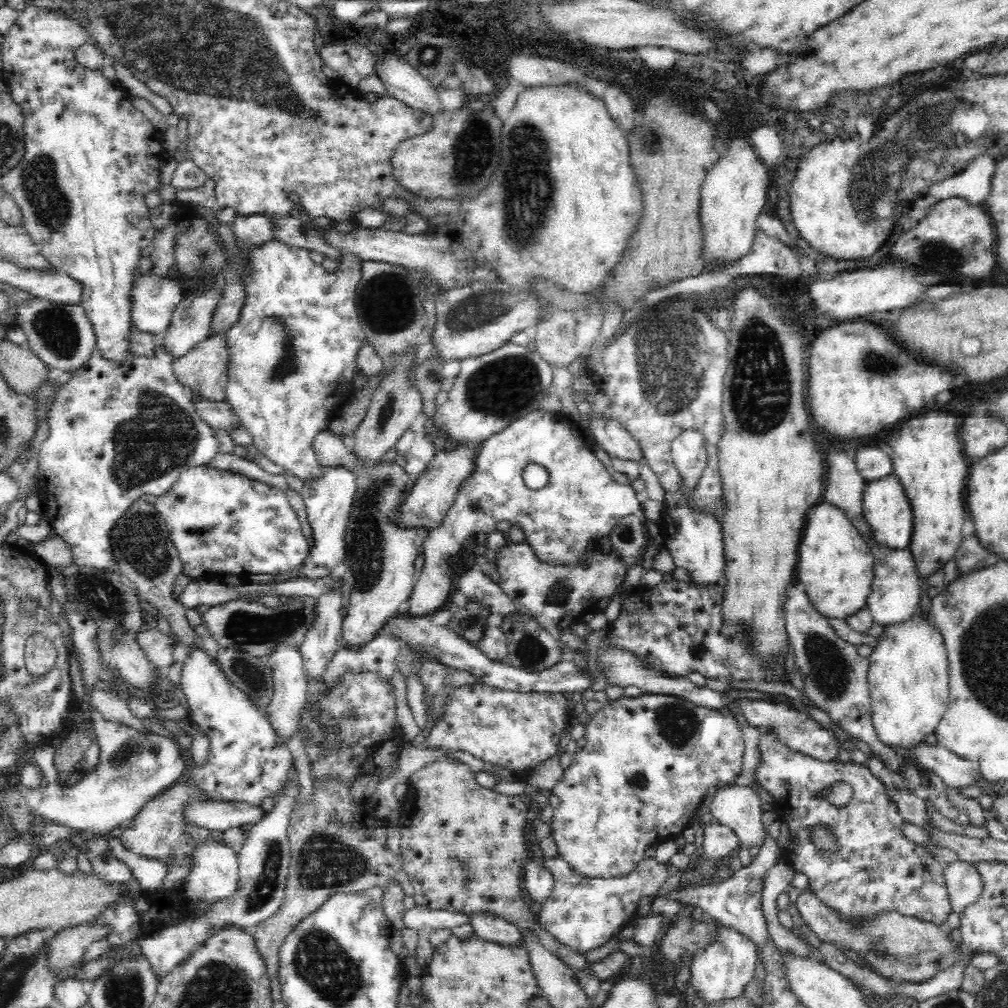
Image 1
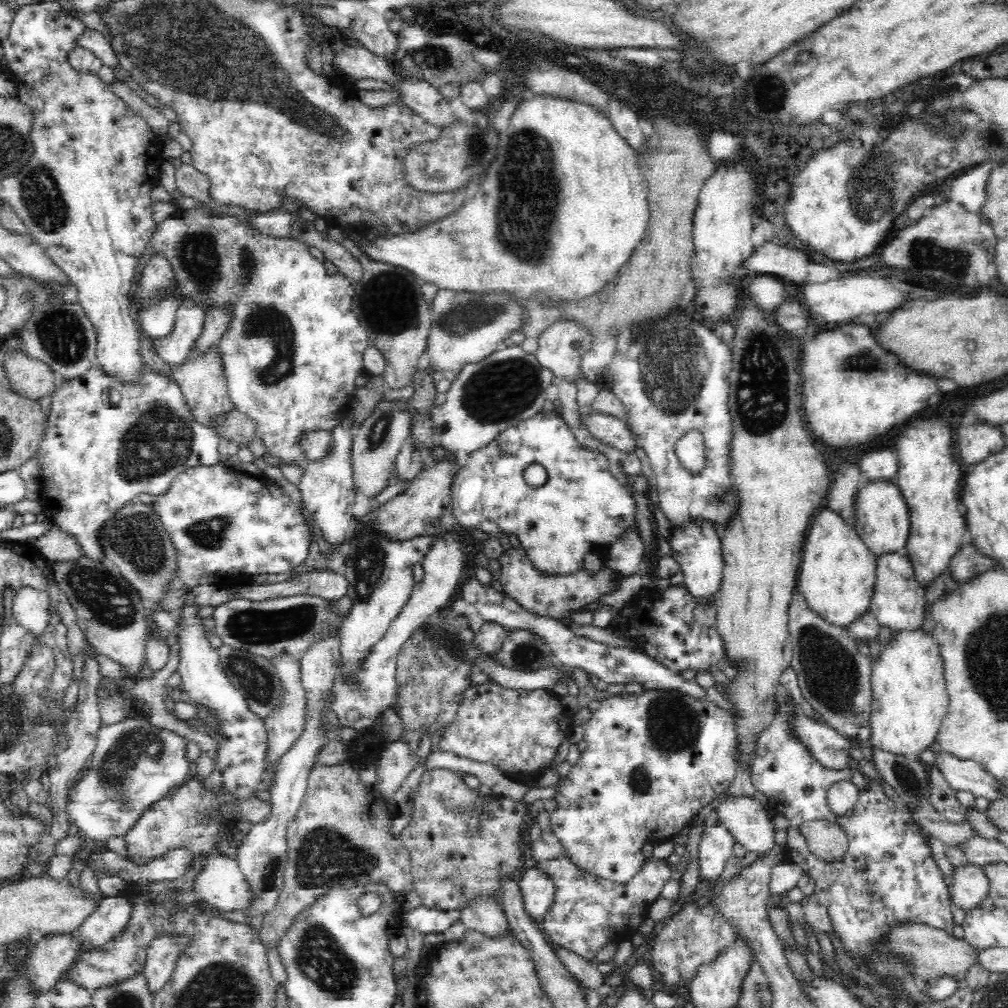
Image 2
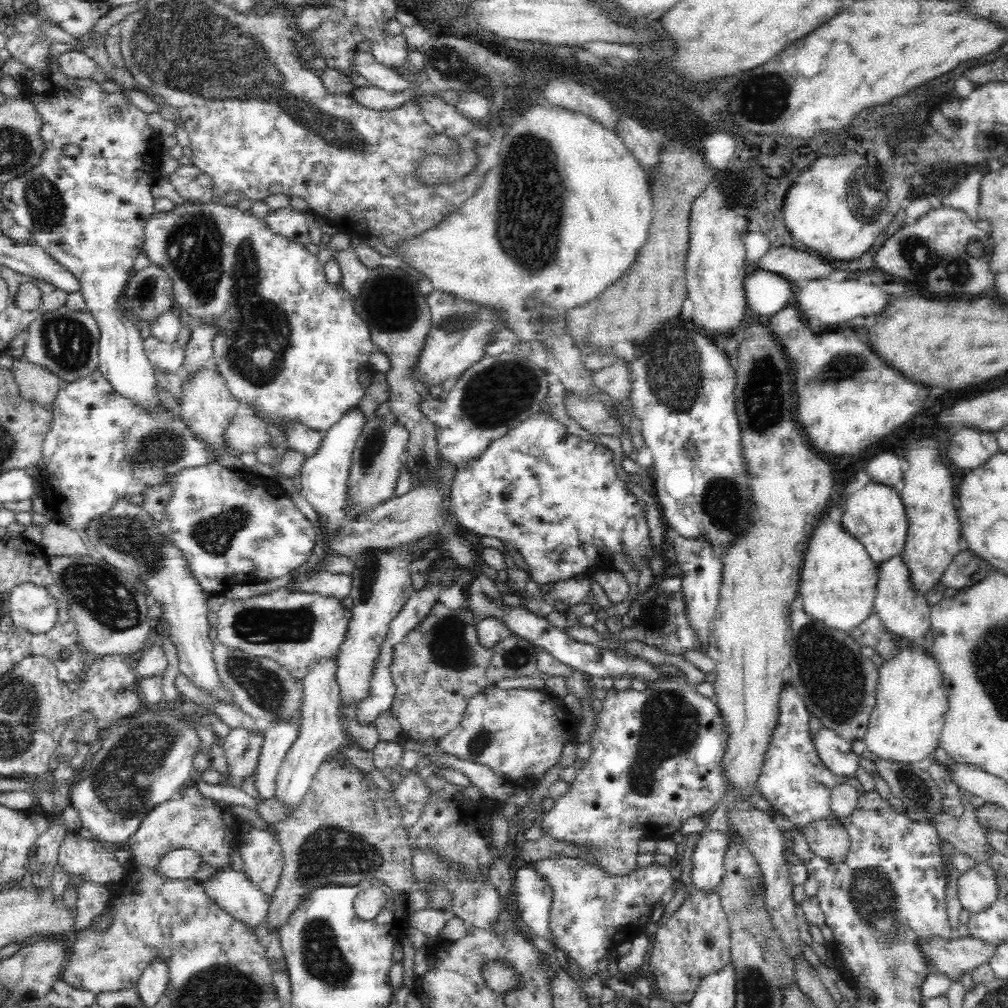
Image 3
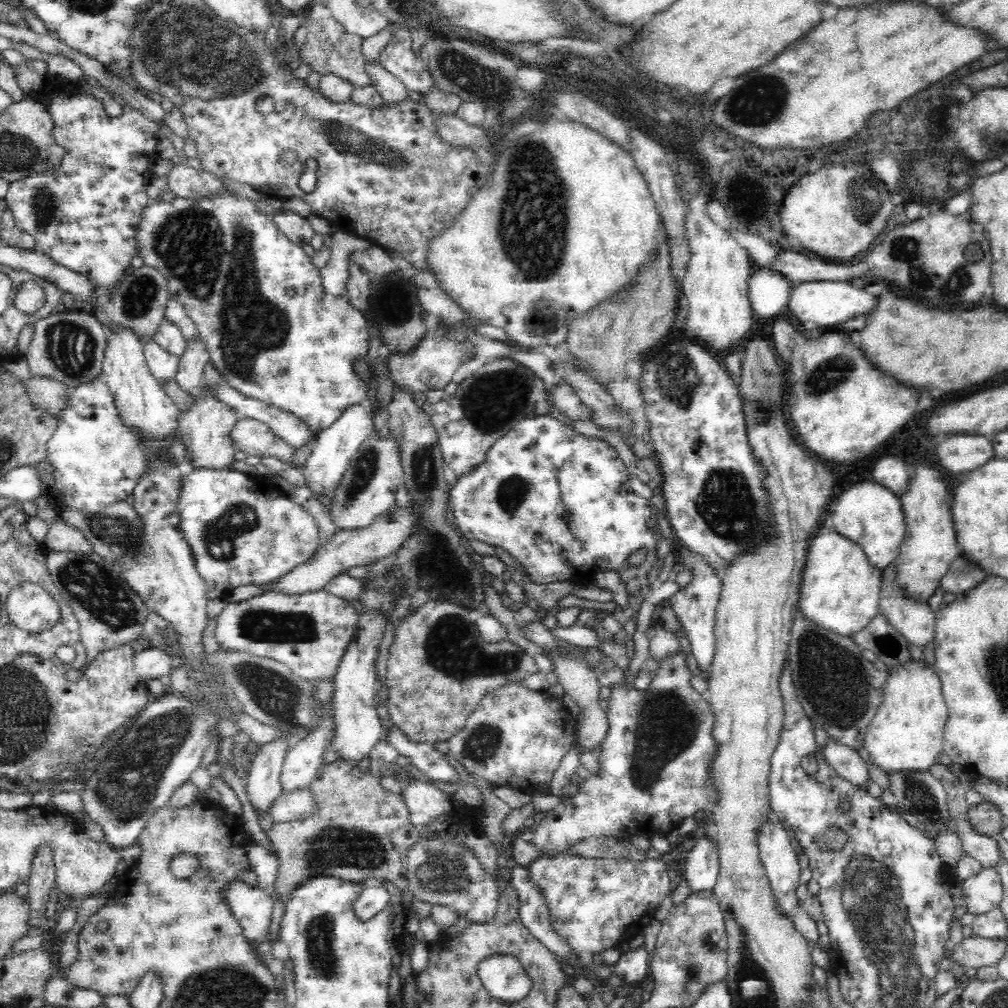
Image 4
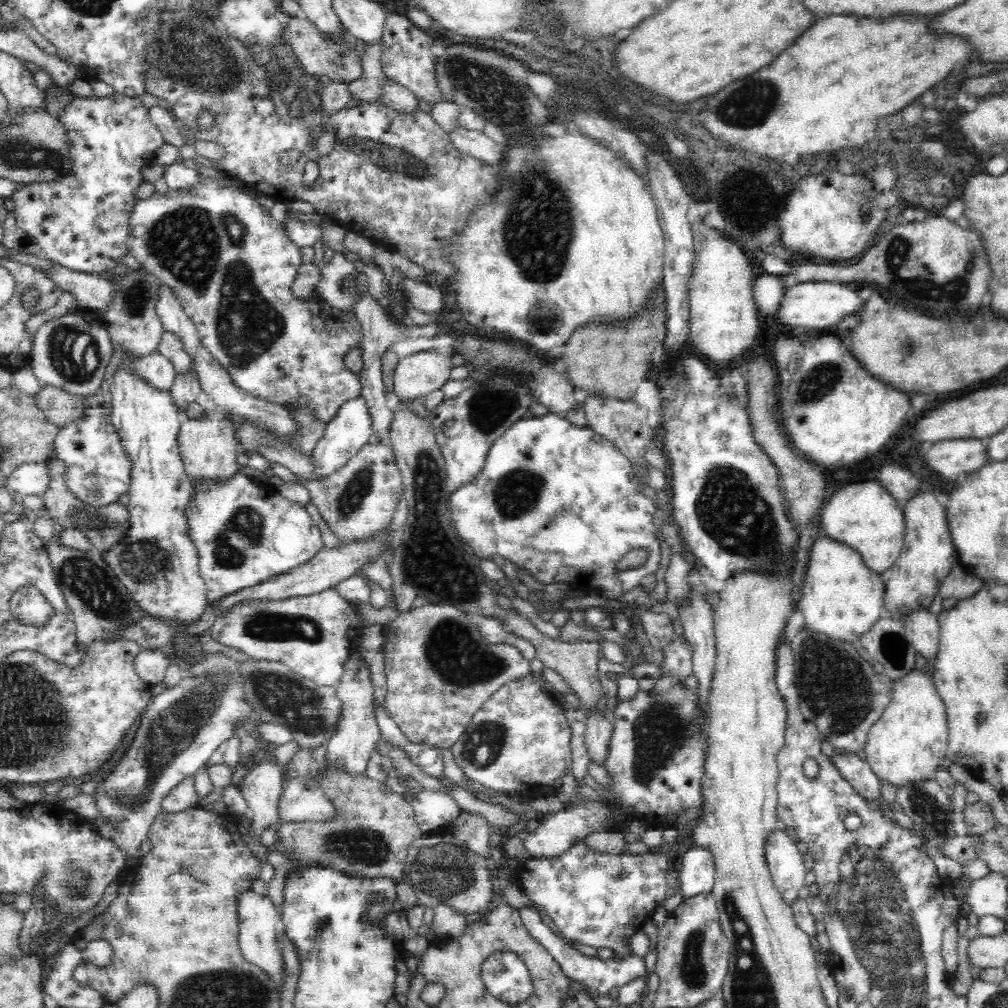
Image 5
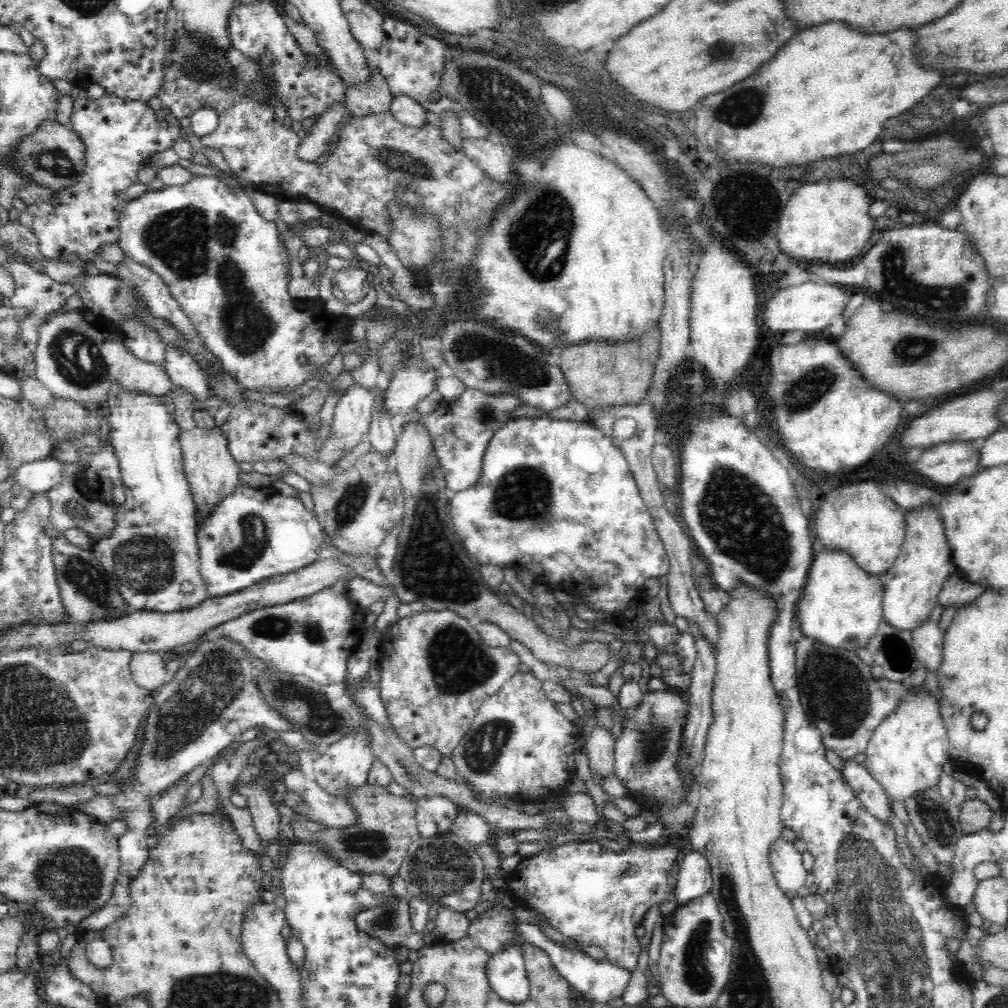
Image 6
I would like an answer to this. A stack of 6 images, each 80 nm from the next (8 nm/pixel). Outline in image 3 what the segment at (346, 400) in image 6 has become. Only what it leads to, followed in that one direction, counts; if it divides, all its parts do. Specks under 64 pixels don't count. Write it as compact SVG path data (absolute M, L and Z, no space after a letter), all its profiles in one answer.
M359 409L346 412L339 422L333 424L322 436L322 442L318 450L307 457L303 462L300 477L302 483L302 495L313 506L320 516L324 516L333 526L338 529L340 520L346 517L346 488L350 473L351 460L357 443L357 438L363 433L367 423L365 415Z

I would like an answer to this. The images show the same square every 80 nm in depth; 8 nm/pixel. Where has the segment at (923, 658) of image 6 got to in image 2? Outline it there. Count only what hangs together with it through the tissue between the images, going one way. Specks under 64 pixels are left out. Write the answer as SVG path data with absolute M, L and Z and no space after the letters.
M892 552L892 554L884 554L877 558L876 582L874 583L869 610L878 619L881 627L890 628L890 630L896 630L896 632L915 631L922 628L925 624L925 608L928 604L924 594L925 588L915 579L914 569L907 554Z

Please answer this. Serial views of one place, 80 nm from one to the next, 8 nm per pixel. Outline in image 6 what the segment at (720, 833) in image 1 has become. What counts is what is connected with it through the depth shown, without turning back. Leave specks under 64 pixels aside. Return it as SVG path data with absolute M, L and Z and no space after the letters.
M690 852L684 856L678 870L678 883L674 888L674 896L678 905L686 904L709 893L713 881L706 858L698 852Z

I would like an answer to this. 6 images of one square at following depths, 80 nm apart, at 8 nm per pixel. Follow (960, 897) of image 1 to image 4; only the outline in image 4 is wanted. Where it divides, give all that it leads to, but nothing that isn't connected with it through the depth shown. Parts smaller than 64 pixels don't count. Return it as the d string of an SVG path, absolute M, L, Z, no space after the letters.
M983 868L980 874L964 881L964 895L968 911L983 915L992 909L1000 908L1004 896L1004 886L995 868Z

